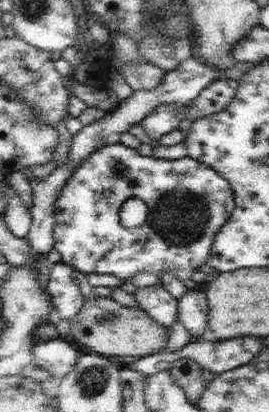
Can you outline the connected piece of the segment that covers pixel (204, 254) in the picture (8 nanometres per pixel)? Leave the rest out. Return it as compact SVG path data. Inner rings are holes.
M112 141L106 148L98 150L77 168L58 200L56 248L62 260L87 274L113 274L127 281L138 272L148 271L161 276L169 271L182 281L193 279L197 269L210 264L217 235L232 220L237 208L236 190L219 170L187 156L180 160L143 156L135 148ZM127 163L129 174L117 174L115 165ZM131 198L142 198L152 207L143 228L127 228L122 220L123 205Z

